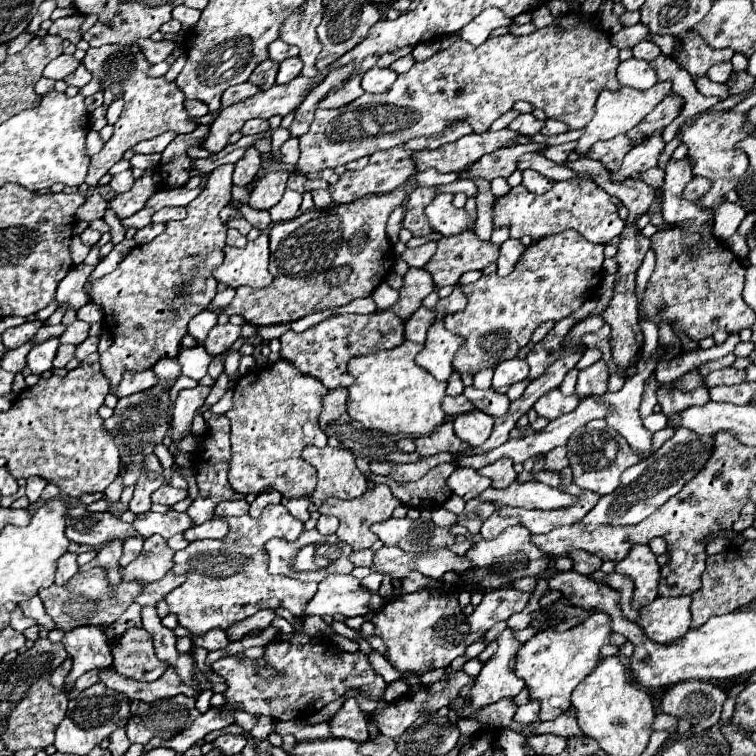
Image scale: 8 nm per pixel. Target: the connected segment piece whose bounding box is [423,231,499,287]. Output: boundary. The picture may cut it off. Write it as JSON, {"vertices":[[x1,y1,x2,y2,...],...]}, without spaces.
{"vertices":[[465,231,453,237,441,237,431,261,423,267,431,273,437,287,457,285,459,277,473,269,497,261,499,247,491,241,481,241,473,231]]}

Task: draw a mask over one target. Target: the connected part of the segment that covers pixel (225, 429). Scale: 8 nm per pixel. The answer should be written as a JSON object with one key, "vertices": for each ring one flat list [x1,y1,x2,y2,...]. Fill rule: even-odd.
{"vertices":[[205,411,203,413,205,421,207,421,207,435,205,435,205,441,203,441,203,449,199,449,195,455,195,471,197,471,197,485,199,485,199,497,191,503,191,507,187,509,187,515,191,517,191,521,195,525,211,519,215,515,215,507,221,503,221,501,227,501,227,499,243,499,241,493,235,493,227,481,227,473,229,473,229,419,225,415,215,415,211,411]]}

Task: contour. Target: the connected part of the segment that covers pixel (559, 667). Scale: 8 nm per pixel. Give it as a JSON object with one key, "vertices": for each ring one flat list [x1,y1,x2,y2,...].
{"vertices":[[595,611,589,619,569,631,545,629,539,631,533,639,529,639,517,653,515,673,525,679,525,685,531,689,531,699,541,701,539,719,549,721,561,715,571,707,573,689,597,667,601,661,601,647,609,643,611,635,611,619,603,611]]}

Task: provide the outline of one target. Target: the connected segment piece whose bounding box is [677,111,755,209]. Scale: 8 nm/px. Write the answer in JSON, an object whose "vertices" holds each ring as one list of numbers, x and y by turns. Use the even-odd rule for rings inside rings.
{"vertices":[[703,111,703,113,697,113,691,119,691,123,679,127,677,137,681,139,681,143,689,147,689,161,693,165,693,175,709,177,713,181,713,187,705,197,701,197,699,205,703,205,705,209,711,209,725,197,729,189,735,189,739,177,745,173,749,165,749,159,745,157,745,153,741,149,735,149,735,145,741,139,749,137,753,131,755,129,749,123,747,113,735,113,735,111]]}

